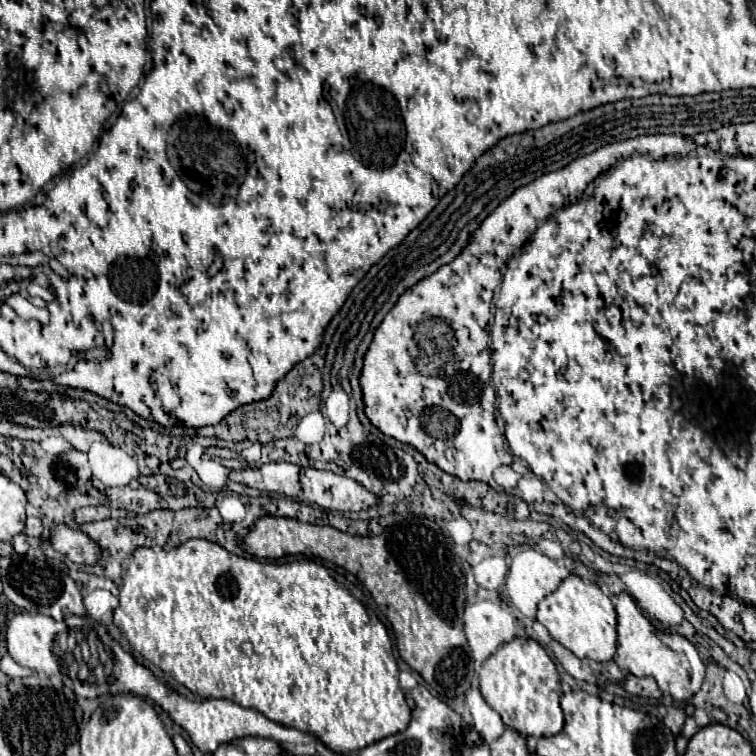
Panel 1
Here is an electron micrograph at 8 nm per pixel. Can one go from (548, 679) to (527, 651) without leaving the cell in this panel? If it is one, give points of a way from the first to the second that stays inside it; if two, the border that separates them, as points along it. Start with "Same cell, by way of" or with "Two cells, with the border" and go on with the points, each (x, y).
Same cell, by way of (549, 678), (534, 672)

